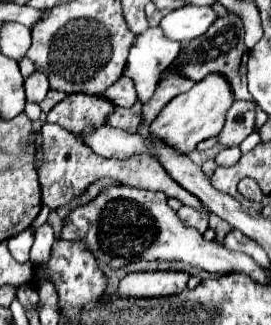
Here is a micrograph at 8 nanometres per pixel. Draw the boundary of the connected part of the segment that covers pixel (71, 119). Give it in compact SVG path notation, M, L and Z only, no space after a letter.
M75 93L65 97L47 113L47 123L65 127L69 133L87 135L95 127L105 125L105 119L113 109L115 107L107 99Z

